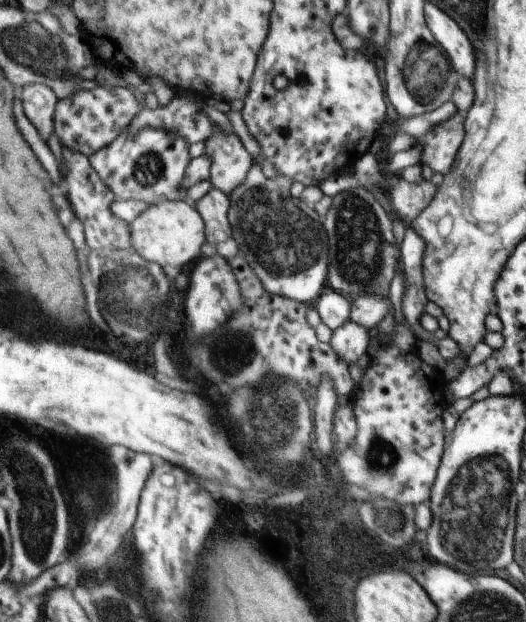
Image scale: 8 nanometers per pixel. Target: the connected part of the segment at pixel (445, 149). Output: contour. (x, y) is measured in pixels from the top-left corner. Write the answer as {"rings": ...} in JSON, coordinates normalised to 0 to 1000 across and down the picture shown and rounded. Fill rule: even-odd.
{"rings":[[[873,180],[848,196],[837,196],[821,209],[814,209],[806,220],[797,223],[802,233],[798,264],[810,264],[825,277],[852,280],[882,225],[882,195],[882,185]]]}

